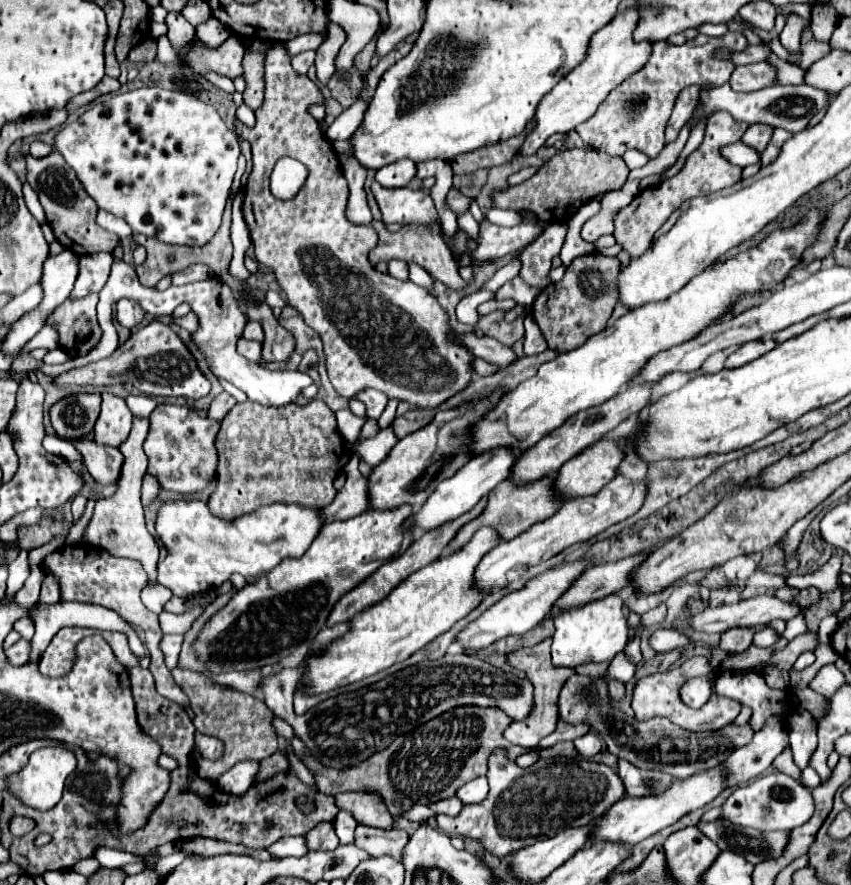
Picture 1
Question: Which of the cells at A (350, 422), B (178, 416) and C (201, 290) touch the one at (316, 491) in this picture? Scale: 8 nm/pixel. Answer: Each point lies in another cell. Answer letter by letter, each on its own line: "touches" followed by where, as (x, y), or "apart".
A: touches (339, 431)
B: touches (217, 461)
C: touches (270, 405)

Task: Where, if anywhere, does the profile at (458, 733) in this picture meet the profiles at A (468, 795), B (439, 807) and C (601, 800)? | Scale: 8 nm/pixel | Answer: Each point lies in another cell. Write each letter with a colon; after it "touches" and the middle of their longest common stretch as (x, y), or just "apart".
A: touches (468, 782)
B: touches (441, 799)
C: touches (492, 752)

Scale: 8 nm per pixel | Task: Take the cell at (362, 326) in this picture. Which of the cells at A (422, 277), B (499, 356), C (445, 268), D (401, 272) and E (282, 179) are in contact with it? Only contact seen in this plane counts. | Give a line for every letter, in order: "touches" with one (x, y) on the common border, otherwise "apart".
A: touches (419, 285)
B: touches (464, 347)
C: touches (373, 247)
D: touches (397, 278)
E: touches (301, 187)

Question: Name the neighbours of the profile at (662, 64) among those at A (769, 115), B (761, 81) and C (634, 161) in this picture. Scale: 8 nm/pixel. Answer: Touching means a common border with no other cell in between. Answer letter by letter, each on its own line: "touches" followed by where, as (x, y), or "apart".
A: touches (721, 85)
B: touches (730, 74)
C: touches (638, 149)

